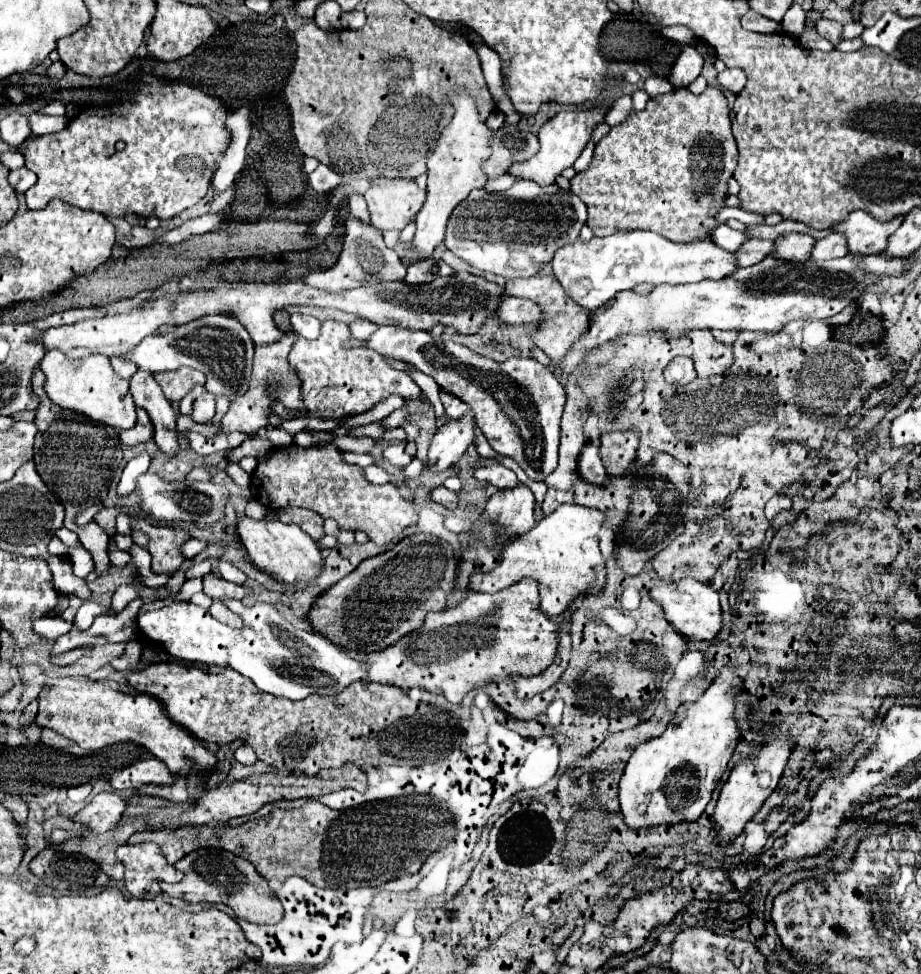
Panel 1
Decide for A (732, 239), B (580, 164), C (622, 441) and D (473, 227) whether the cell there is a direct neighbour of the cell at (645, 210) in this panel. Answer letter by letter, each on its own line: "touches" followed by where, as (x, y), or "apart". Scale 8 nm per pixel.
A: touches (711, 228)
B: touches (591, 160)
C: apart
D: touches (583, 203)

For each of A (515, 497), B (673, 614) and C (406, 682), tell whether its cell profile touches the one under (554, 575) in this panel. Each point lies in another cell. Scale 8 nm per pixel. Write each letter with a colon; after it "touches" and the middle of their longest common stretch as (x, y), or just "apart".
A: touches (522, 532)
B: apart
C: touches (515, 583)

